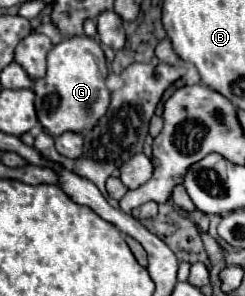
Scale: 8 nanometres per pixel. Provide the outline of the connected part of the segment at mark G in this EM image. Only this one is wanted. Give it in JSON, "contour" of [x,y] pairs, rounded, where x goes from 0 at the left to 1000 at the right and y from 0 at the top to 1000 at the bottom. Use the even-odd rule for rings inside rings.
{"contour":[[[290,125],[249,139],[192,186],[192,253],[176,267],[151,267],[135,287],[159,416],[216,463],[241,463],[273,443],[322,456],[380,443],[380,429],[437,382],[453,348],[453,314],[429,287],[429,267],[437,206],[388,132]]]}

